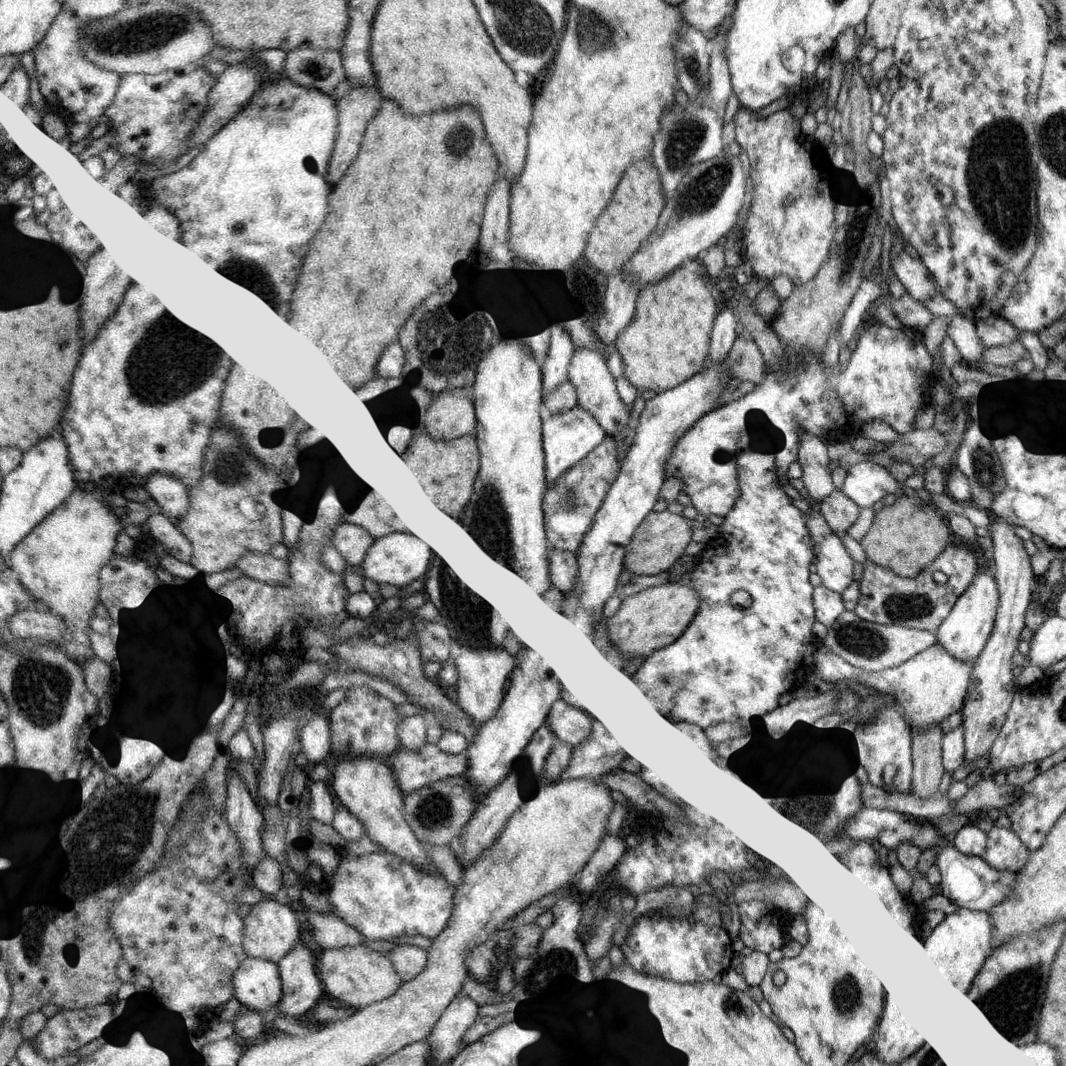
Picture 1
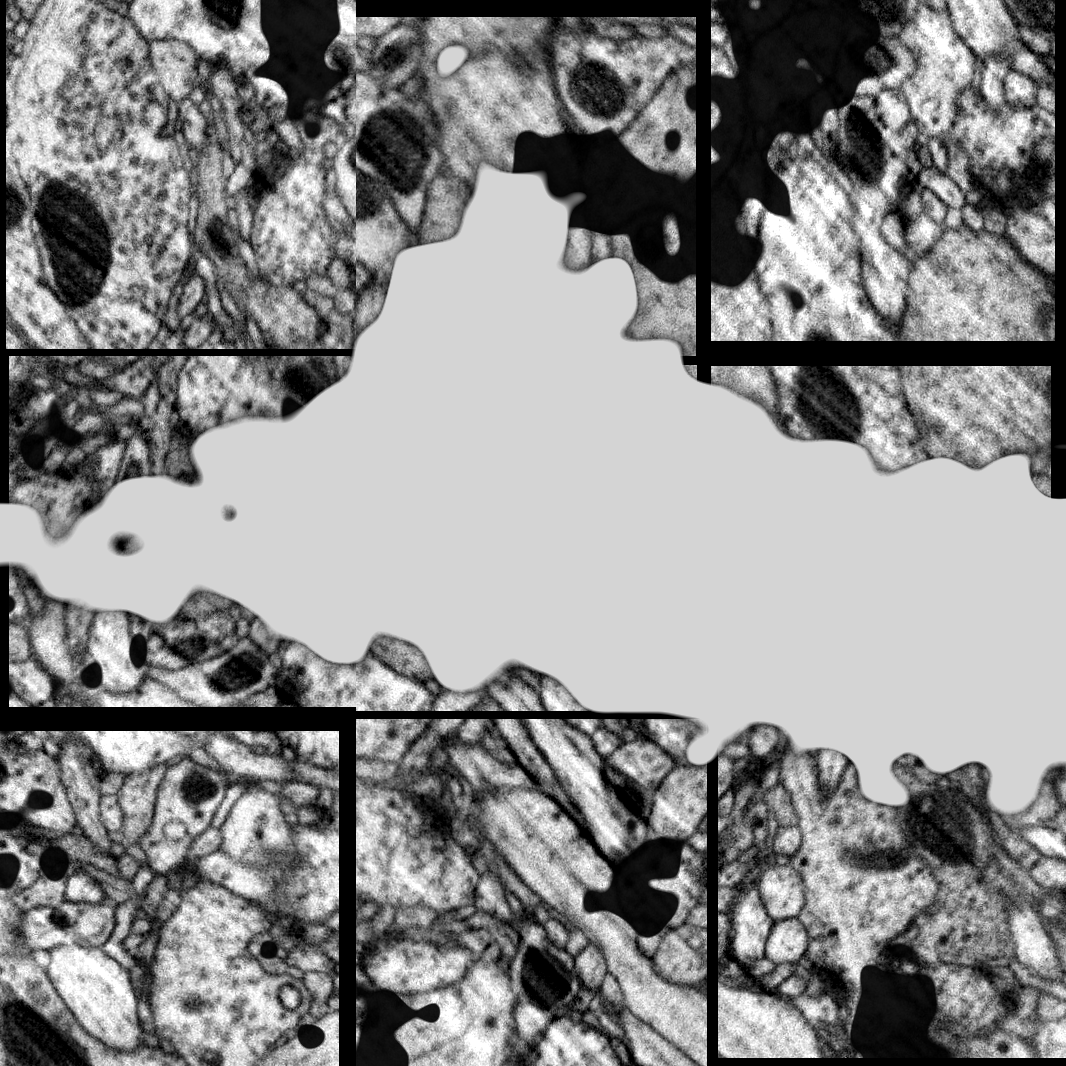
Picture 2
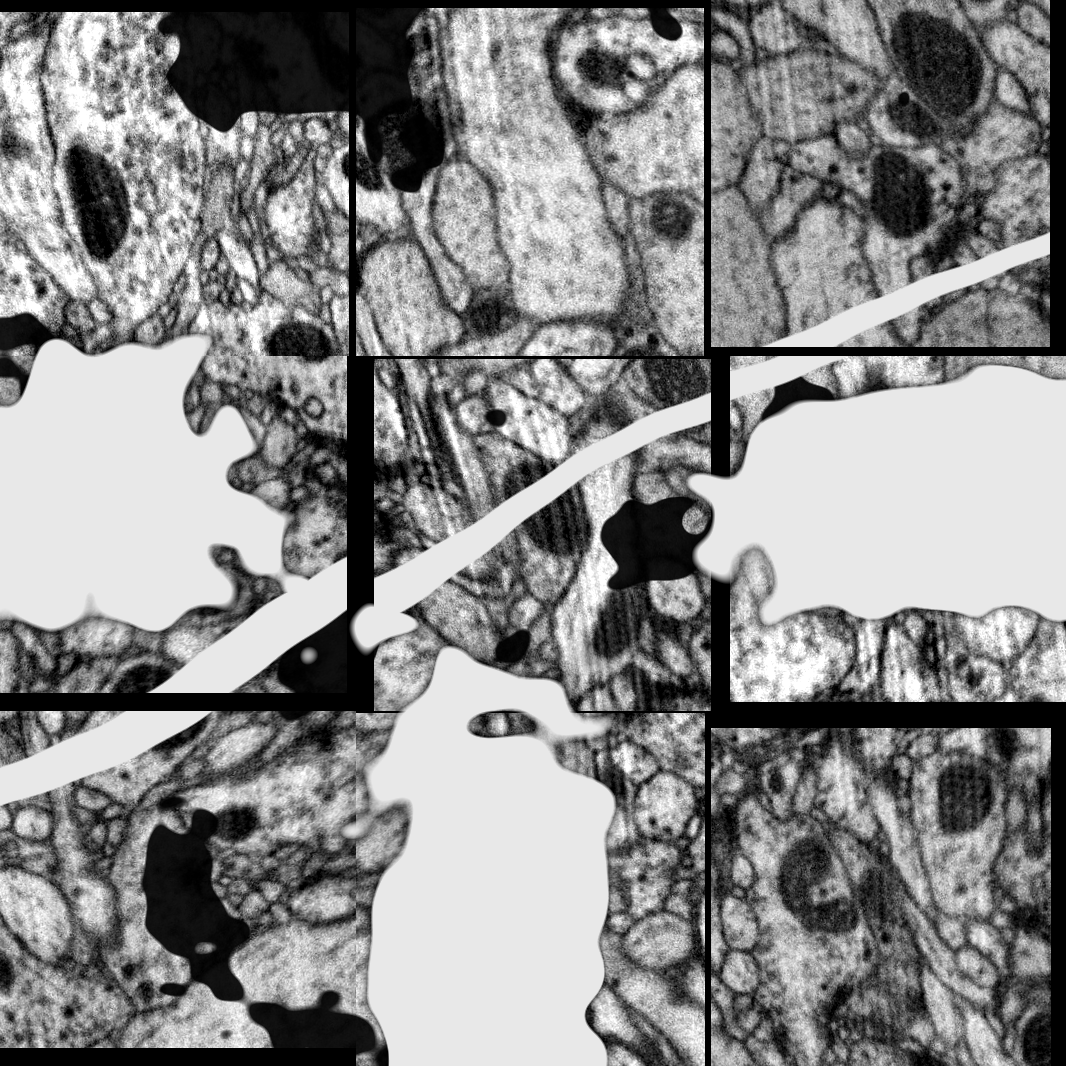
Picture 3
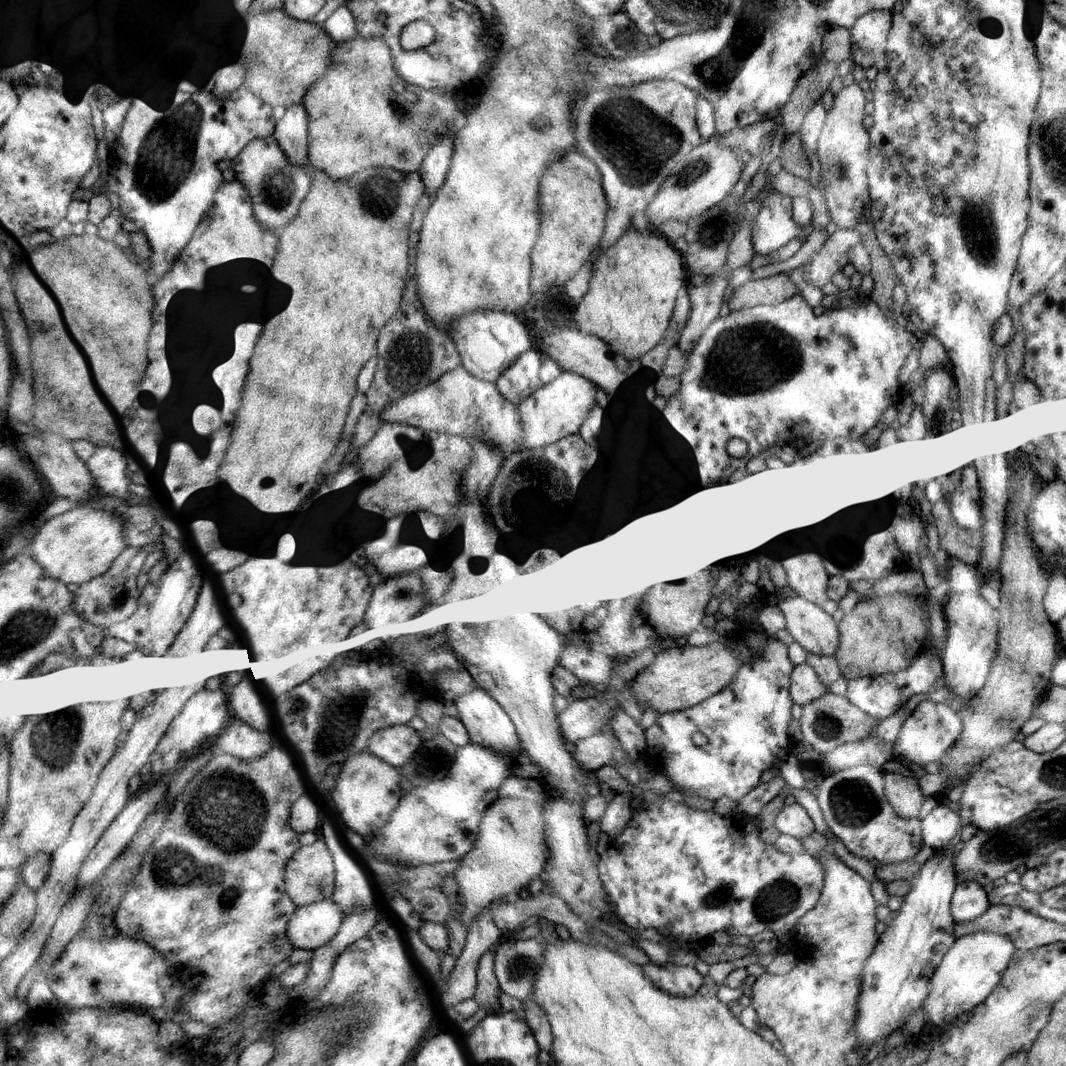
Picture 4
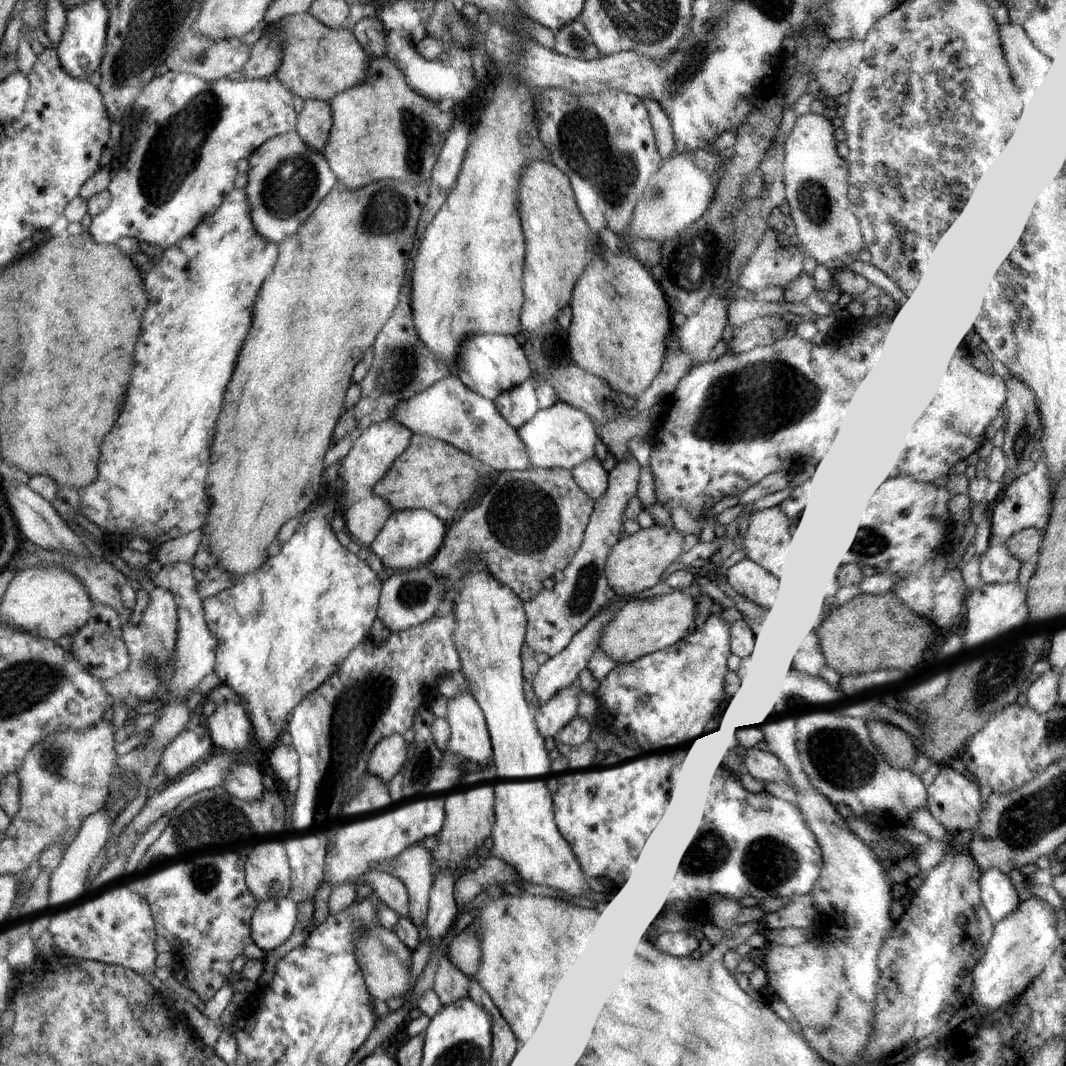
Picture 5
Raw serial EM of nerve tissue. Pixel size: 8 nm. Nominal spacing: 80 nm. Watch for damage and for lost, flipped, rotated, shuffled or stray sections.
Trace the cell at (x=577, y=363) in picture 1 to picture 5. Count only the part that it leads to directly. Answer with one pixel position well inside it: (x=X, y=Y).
(x=590, y=477)

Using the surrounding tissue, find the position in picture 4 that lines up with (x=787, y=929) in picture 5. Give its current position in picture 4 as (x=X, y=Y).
(x=778, y=959)

